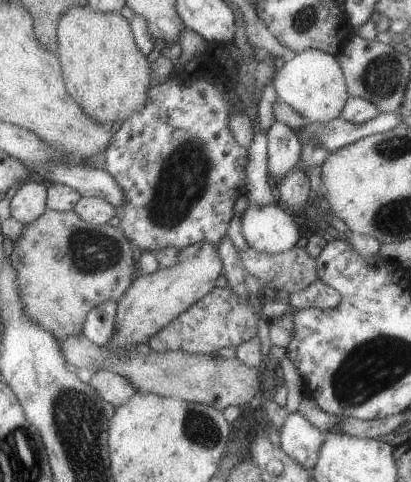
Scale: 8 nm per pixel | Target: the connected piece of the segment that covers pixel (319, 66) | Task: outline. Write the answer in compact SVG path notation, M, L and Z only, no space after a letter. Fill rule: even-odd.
M310 48L289 59L273 77L278 97L293 107L306 121L324 123L341 115L350 97L347 83L335 55Z

